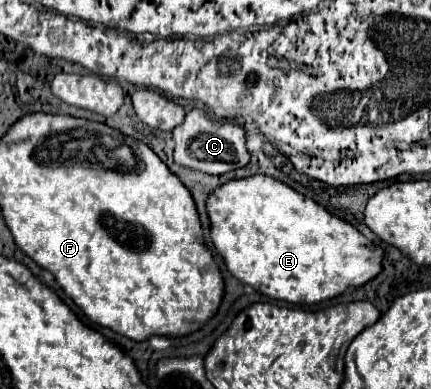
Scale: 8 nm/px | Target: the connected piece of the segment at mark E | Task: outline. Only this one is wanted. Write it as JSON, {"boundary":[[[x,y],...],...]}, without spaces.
{"boundary":[[[255,174],[247,178],[235,178],[217,186],[207,196],[207,216],[211,242],[225,260],[227,270],[243,284],[253,286],[257,292],[271,300],[283,300],[293,304],[319,304],[343,294],[349,286],[363,286],[375,278],[381,270],[383,248],[367,240],[349,222],[329,214],[321,204],[307,200],[287,184]]]}

